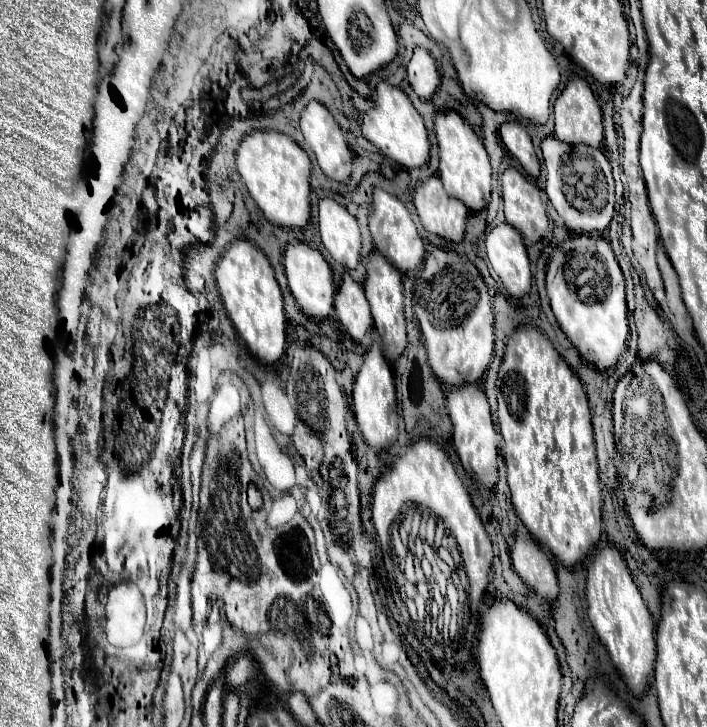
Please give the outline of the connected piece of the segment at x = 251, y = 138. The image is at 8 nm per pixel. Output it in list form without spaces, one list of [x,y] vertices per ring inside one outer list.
[[[255,131],[247,135],[237,149],[237,169],[243,183],[259,205],[263,215],[273,225],[305,227],[309,221],[309,173],[311,163],[307,153],[287,135],[277,131]]]

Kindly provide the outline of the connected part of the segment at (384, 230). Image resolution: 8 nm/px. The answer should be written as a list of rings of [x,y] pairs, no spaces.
[[[381,187],[373,189],[373,211],[369,215],[369,231],[381,255],[385,255],[401,273],[413,273],[425,257],[425,243],[411,219],[409,209],[391,193]]]

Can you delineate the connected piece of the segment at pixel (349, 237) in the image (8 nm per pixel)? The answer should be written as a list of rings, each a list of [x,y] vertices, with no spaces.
[[[319,199],[319,233],[329,255],[355,269],[361,257],[361,231],[357,219],[335,199]]]

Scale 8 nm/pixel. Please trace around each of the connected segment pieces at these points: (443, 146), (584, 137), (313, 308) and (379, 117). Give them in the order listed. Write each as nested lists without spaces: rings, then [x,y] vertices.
[[[437,111],[435,135],[441,157],[439,175],[445,185],[445,191],[451,197],[461,199],[471,211],[481,211],[491,201],[491,163],[485,145],[475,135],[475,131],[465,125],[465,119],[455,111]]]
[[[571,77],[555,101],[555,135],[565,143],[587,143],[591,147],[599,147],[603,143],[603,119],[601,107],[595,99],[589,83],[581,77]]]
[[[291,241],[283,253],[283,265],[289,281],[289,289],[297,301],[297,305],[303,309],[305,315],[313,319],[325,319],[333,311],[333,293],[335,293],[335,283],[333,283],[333,271],[325,257],[319,253],[319,249],[303,243],[303,241]]]
[[[381,79],[377,83],[375,89],[375,103],[369,111],[359,115],[359,125],[363,131],[363,137],[367,141],[371,141],[385,157],[393,159],[395,163],[415,169],[425,165],[425,161],[429,159],[429,137],[427,137],[427,129],[423,125],[421,115],[417,113],[417,109],[413,107],[411,99],[407,97],[407,93],[403,93],[403,89],[399,89],[397,85],[387,83],[385,79]]]

